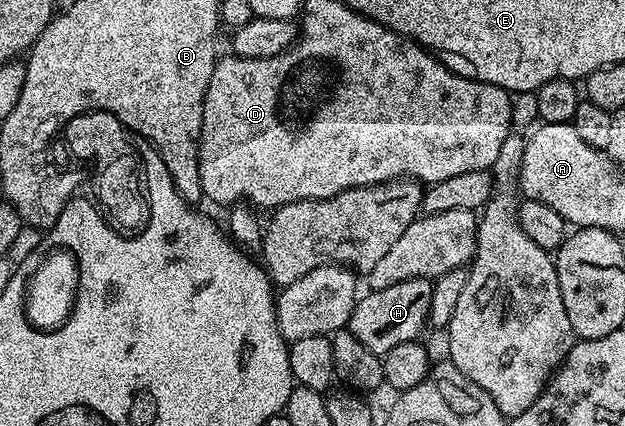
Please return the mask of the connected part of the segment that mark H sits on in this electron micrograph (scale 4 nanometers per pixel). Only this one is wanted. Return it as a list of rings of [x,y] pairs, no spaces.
[[[426,278],[402,280],[402,284],[390,284],[390,288],[369,289],[368,295],[356,303],[348,321],[347,330],[353,333],[370,350],[383,356],[394,348],[394,344],[414,342],[421,337],[420,329],[425,329],[430,312],[432,282]]]

